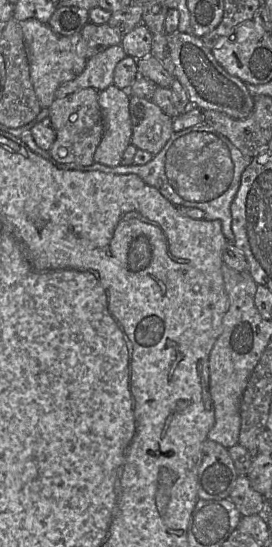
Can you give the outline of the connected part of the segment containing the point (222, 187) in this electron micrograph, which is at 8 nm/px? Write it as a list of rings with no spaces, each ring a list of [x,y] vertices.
[[[204,122],[174,132],[163,149],[144,165],[110,167],[96,162],[90,166],[76,163],[63,164],[56,162],[48,151],[41,149],[30,131],[25,131],[20,138],[34,153],[48,160],[60,170],[136,174],[146,184],[158,189],[174,206],[196,207],[205,213],[206,220],[219,220],[228,244],[234,244],[231,203],[239,189],[241,175],[251,163],[252,157],[244,155],[227,137]]]

